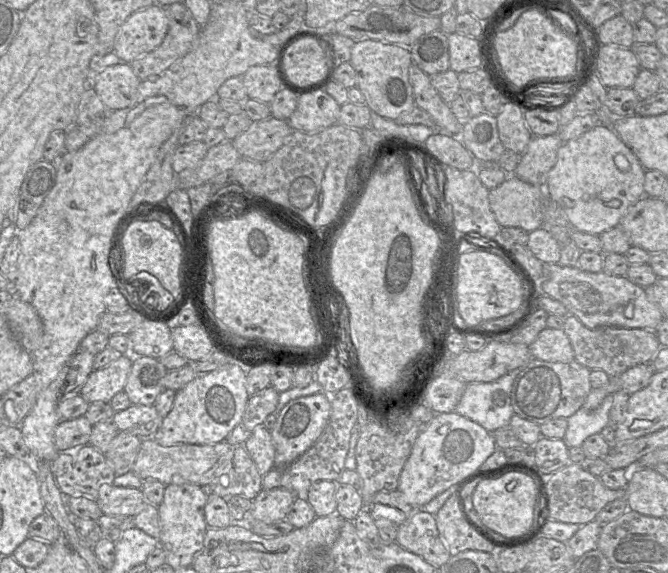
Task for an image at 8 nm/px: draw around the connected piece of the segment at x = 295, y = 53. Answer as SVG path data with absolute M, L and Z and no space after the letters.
M302 38L286 51L284 75L289 83L304 87L322 79L326 72L323 52L312 38Z

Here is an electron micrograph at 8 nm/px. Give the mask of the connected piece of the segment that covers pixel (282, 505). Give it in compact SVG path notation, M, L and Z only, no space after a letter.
M285 488L262 489L246 512L255 521L266 524L279 522L286 520L295 499L295 494Z

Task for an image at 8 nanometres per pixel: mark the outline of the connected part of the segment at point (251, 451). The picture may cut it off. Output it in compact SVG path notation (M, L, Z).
M263 424L258 425L243 444L262 477L274 468L275 447Z

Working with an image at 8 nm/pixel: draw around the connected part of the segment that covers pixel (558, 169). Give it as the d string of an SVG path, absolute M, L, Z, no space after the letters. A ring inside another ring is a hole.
M597 123L582 135L563 141L544 186L546 198L564 212L578 231L600 235L620 225L628 208L645 195L646 169L609 125Z

